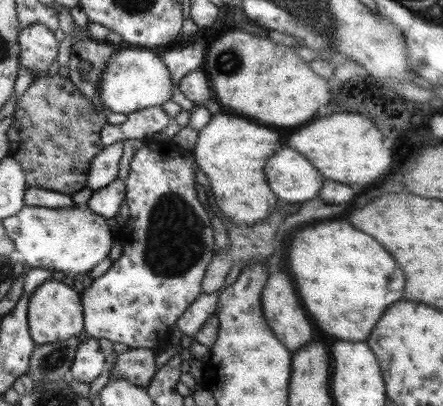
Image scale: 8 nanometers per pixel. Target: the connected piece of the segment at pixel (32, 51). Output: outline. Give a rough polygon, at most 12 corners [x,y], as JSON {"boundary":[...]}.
{"boundary":[[42,24],[17,36],[18,68],[39,78],[55,62],[58,43]]}

